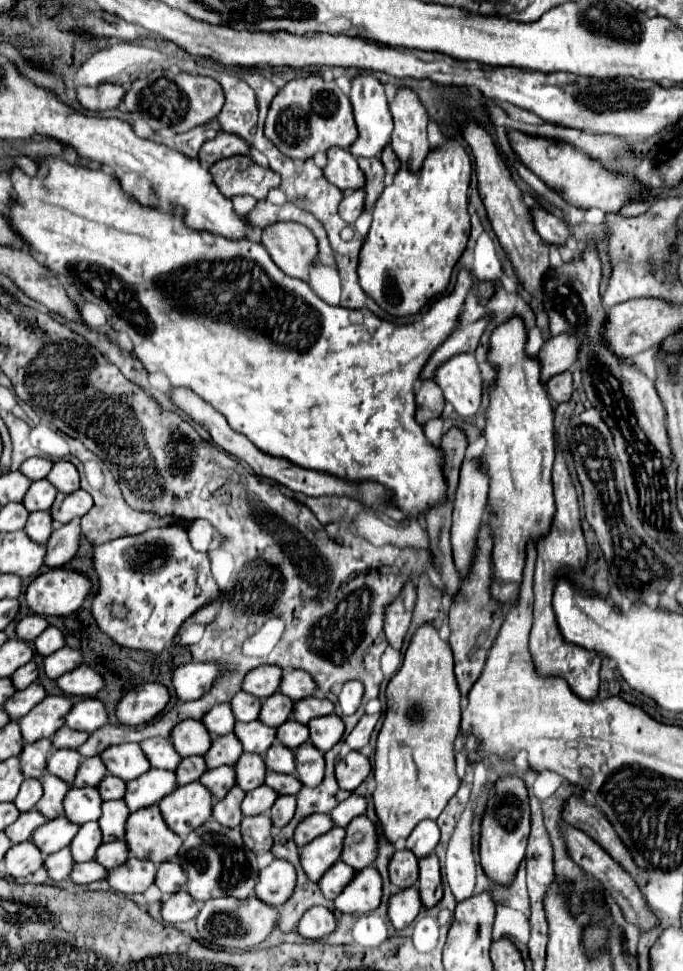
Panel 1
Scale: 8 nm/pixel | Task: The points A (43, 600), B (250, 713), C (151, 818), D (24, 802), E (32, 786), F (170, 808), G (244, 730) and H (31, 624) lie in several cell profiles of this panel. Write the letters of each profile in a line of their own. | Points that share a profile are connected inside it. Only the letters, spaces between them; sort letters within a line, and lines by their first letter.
A
B
C
D E
F
G
H

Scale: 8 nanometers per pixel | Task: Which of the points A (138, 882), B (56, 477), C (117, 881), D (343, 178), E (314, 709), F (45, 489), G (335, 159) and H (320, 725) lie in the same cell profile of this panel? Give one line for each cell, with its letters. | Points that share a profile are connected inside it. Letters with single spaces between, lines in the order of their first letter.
A C
B
D G
E
F
H

